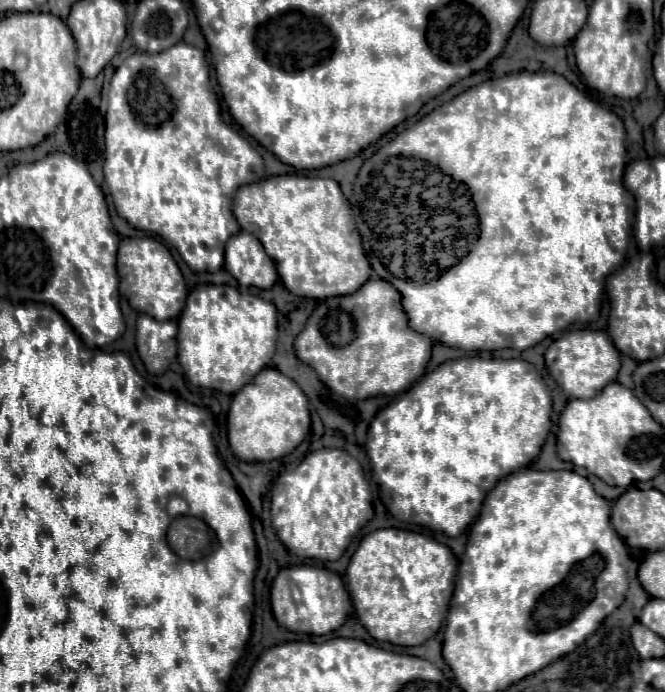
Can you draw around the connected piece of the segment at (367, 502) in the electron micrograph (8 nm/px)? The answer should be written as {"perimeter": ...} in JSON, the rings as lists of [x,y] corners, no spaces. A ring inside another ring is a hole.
{"perimeter":[[[337,448],[311,452],[293,472],[283,471],[273,482],[270,510],[273,528],[287,550],[319,560],[341,558],[357,530],[373,518],[369,482],[359,462]]]}

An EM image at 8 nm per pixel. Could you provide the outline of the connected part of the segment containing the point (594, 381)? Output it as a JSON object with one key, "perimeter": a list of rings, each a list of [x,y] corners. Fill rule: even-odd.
{"perimeter":[[[573,330],[555,340],[545,352],[545,364],[549,374],[571,398],[593,398],[609,382],[617,378],[621,368],[621,354],[613,346],[613,340],[607,332],[601,330]]]}

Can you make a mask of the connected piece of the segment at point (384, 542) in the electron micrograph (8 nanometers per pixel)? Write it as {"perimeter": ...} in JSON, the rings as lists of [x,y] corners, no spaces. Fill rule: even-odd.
{"perimeter":[[[385,528],[367,534],[357,552],[353,554],[347,566],[347,588],[355,606],[355,612],[361,624],[375,640],[399,644],[399,646],[417,646],[433,638],[443,624],[443,618],[453,596],[453,580],[457,570],[457,556],[445,546],[417,532]]]}

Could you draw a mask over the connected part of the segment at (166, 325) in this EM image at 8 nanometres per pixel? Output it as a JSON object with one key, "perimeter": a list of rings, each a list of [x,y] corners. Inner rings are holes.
{"perimeter":[[[141,314],[137,318],[135,340],[137,340],[137,352],[151,374],[165,370],[169,360],[175,360],[175,356],[177,356],[177,326],[175,326],[175,322],[157,322],[155,318]]]}

